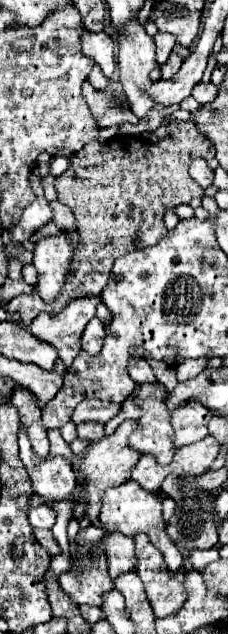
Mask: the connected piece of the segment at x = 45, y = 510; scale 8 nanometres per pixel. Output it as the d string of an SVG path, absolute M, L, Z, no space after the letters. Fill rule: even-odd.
M36 506L36 508L30 508L30 524L34 528L52 528L54 522L56 522L56 514L52 512L50 506Z

